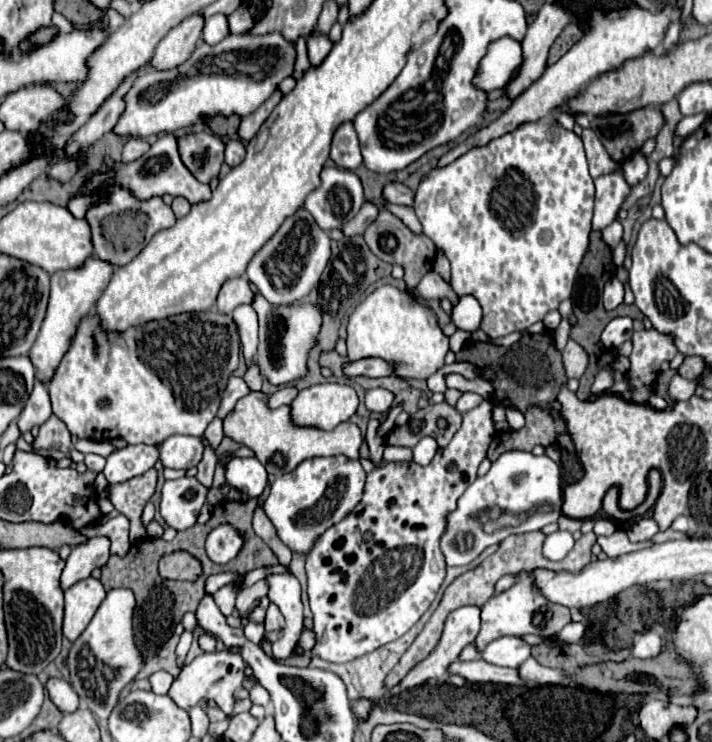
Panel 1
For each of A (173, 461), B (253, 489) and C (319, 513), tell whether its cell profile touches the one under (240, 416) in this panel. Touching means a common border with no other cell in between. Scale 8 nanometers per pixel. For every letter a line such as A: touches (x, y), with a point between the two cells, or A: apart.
A: apart
B: touches (263, 465)
C: touches (315, 458)

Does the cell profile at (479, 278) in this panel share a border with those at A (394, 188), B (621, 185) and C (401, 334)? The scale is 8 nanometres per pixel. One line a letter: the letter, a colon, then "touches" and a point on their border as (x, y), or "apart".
A: touches (413, 197)
B: touches (593, 204)
C: apart

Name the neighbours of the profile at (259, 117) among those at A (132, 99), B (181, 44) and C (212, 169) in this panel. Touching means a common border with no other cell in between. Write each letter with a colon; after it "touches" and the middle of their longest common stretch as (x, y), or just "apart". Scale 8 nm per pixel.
A: touches (260, 104)
B: apart
C: apart

